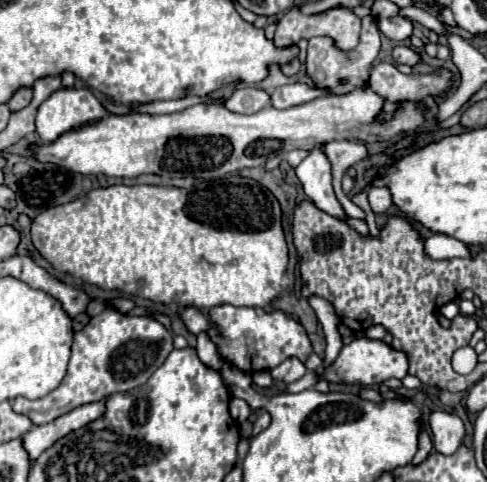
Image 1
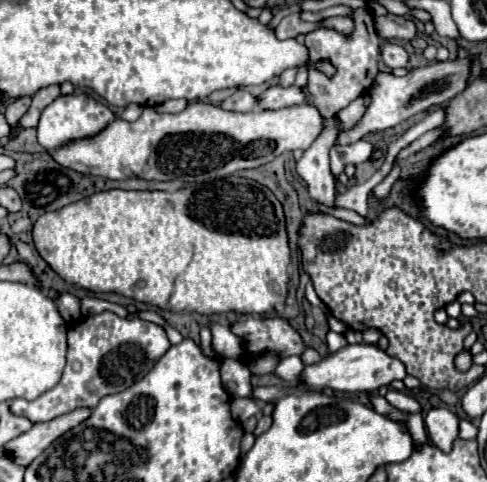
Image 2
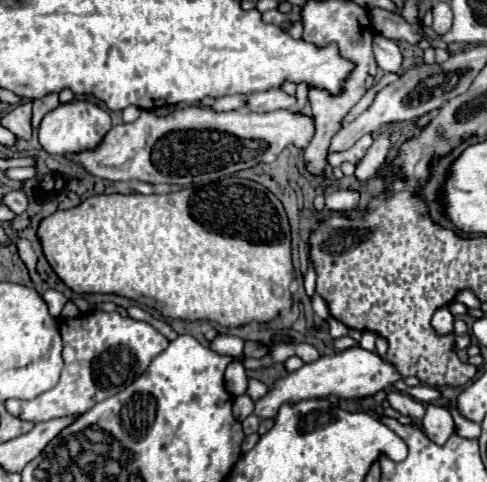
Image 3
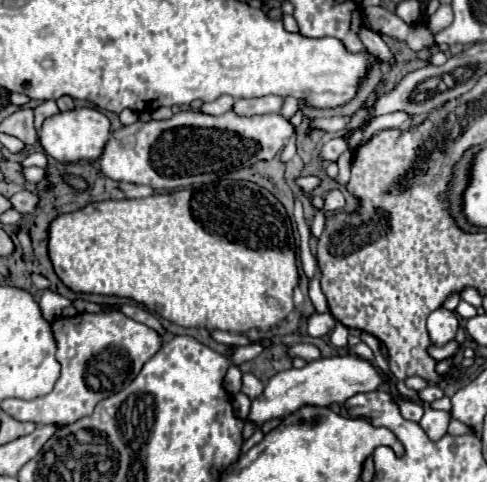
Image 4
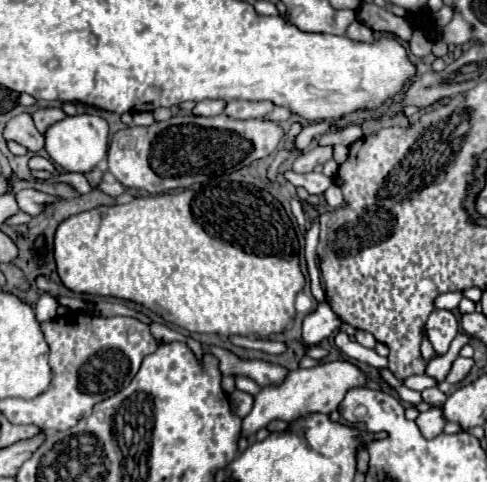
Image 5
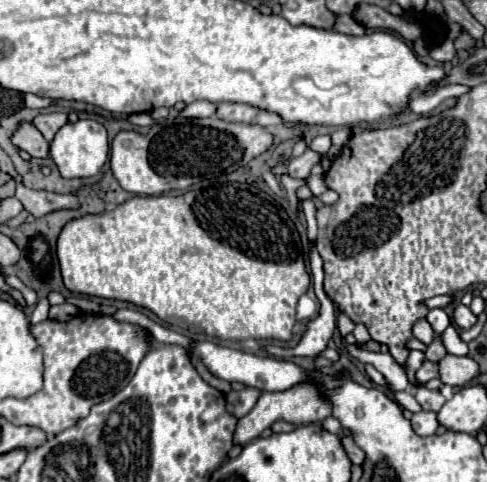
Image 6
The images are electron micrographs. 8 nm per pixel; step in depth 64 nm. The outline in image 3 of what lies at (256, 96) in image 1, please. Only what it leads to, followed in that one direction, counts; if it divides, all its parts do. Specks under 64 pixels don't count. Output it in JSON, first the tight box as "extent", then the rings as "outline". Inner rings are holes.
{"extent":[212,96,244,112],"outline":[[[222,96],[212,104],[212,110],[216,110],[216,112],[244,110],[244,96]]]}

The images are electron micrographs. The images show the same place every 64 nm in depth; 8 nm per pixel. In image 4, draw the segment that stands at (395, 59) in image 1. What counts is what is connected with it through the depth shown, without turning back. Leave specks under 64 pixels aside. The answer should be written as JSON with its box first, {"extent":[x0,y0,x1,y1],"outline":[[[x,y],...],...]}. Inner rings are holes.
{"extent":[358,28,392,56],"outline":[[[360,28],[358,38],[370,52],[380,52],[380,56],[392,56],[392,50],[388,48],[388,44],[380,38],[380,34],[372,32],[370,28]]]}

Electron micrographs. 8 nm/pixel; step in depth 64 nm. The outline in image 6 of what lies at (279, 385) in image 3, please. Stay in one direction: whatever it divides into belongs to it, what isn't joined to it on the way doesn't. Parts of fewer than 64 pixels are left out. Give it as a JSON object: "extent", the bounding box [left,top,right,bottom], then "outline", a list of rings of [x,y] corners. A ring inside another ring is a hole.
{"extent":[234,382,330,446],"outline":[[[310,382],[298,384],[296,388],[290,388],[290,390],[284,390],[284,392],[262,392],[256,406],[246,416],[242,416],[238,420],[238,426],[236,426],[236,432],[234,432],[234,444],[240,444],[240,446],[248,444],[250,440],[258,438],[266,428],[270,428],[278,420],[286,420],[286,422],[292,422],[292,424],[316,424],[316,422],[322,422],[328,416],[330,416],[328,400]]]}

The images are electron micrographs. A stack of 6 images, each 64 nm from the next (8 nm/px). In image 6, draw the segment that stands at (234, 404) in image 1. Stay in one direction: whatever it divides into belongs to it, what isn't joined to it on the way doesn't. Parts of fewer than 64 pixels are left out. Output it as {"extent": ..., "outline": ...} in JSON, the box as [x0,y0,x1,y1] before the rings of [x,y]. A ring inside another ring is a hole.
{"extent":[226,388,260,418],"outline":[[[242,388],[238,392],[228,392],[226,394],[226,410],[236,418],[246,416],[252,410],[252,406],[256,404],[258,396],[260,396],[258,388]]]}

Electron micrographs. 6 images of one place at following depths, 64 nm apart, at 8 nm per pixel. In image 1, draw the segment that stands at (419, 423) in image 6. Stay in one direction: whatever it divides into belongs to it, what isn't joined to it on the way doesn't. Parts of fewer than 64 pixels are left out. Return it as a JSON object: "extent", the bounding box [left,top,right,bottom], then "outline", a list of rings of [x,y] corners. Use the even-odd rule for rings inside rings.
{"extent":[430,412,466,456],"outline":[[[432,412],[430,428],[434,436],[434,448],[446,456],[456,452],[456,448],[462,444],[462,438],[466,434],[464,422],[450,412]]]}

